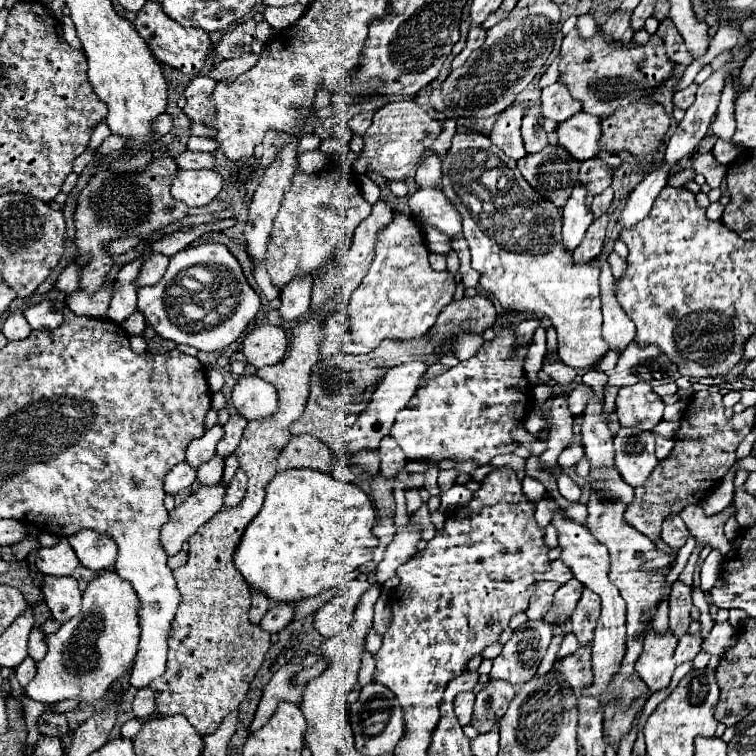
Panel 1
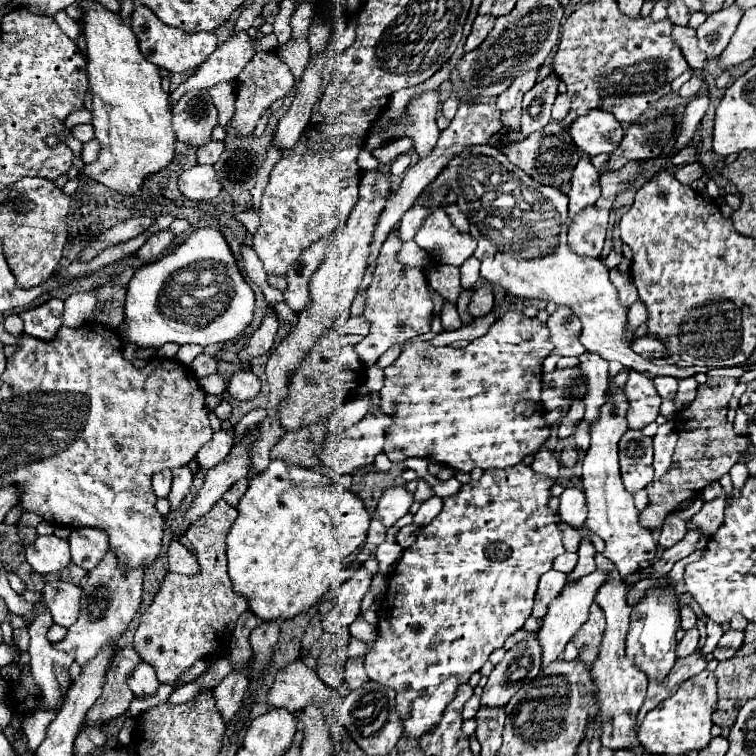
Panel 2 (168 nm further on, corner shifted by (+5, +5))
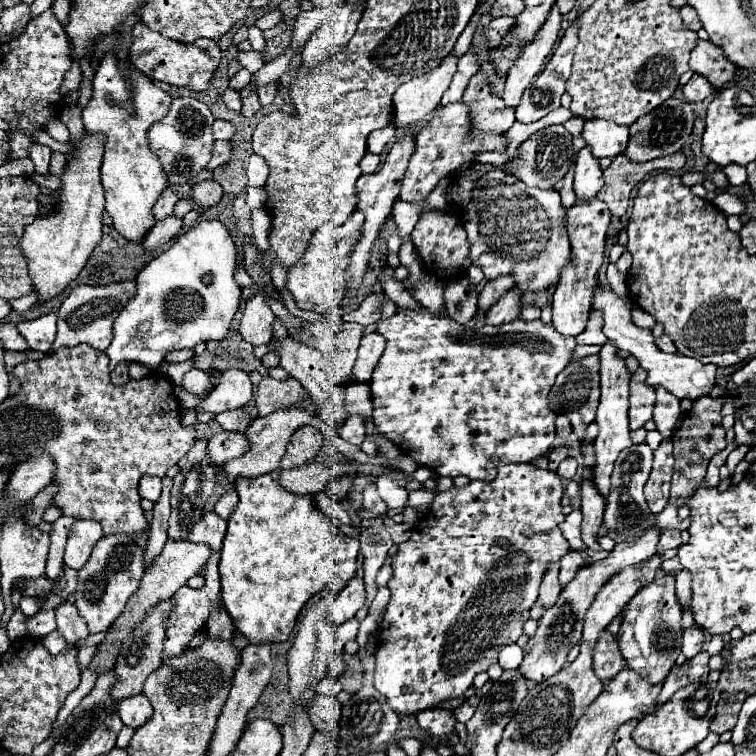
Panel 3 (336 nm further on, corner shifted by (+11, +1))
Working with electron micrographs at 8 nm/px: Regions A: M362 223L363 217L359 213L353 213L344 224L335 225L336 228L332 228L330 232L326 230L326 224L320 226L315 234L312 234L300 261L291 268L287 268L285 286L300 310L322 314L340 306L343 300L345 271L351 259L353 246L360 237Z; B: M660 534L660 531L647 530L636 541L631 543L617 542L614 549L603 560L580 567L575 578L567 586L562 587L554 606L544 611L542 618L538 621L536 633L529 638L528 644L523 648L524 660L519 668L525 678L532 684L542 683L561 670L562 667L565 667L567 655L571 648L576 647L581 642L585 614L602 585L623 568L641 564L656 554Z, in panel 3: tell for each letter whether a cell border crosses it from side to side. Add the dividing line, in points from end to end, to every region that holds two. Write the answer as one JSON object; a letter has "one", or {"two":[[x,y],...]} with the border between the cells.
{"A":"one","B":"one"}

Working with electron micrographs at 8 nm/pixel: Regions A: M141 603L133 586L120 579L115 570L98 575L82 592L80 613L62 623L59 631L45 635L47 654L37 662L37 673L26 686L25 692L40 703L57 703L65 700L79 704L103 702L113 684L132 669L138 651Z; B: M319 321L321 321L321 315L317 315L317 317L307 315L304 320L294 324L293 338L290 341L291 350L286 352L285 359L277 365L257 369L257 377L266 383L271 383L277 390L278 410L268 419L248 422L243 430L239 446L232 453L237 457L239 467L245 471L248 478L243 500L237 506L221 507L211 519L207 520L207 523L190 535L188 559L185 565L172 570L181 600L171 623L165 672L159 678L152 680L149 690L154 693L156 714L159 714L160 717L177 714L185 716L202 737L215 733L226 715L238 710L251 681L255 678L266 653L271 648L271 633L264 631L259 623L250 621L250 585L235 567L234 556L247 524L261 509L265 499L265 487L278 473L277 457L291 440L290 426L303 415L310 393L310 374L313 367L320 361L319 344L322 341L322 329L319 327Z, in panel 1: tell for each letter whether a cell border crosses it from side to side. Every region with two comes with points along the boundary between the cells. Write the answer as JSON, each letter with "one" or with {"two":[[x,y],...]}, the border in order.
{"A":"one","B":"one"}

